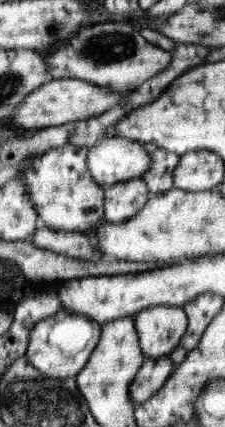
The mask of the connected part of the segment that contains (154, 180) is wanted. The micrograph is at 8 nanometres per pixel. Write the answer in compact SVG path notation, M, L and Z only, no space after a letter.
M158 148L151 158L151 166L143 173L142 179L148 185L150 196L154 196L174 187L173 173L180 156Z

